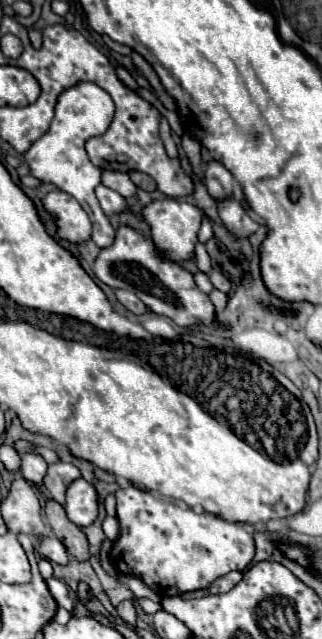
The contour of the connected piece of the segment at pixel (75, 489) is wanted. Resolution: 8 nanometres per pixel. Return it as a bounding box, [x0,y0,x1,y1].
[65,478,97,528]

